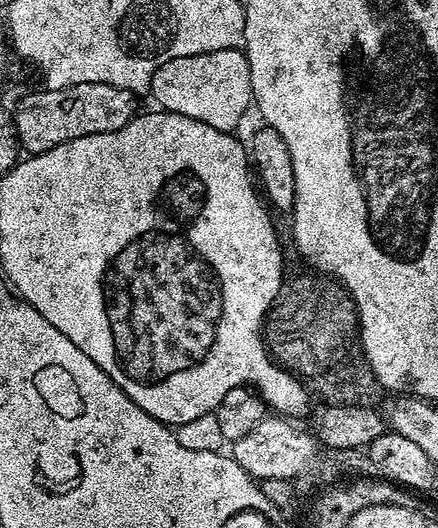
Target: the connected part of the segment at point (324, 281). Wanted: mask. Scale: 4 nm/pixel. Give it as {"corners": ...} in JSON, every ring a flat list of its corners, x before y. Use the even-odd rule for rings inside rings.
{"corners":[[323,274,311,275,315,276,284,279,261,329,267,351,288,372,306,382,312,393,318,392,323,400,331,396,327,404,335,400,355,400,355,396,363,396,363,392,367,392,367,384,376,381,359,338,359,313,350,292,338,280]]}

